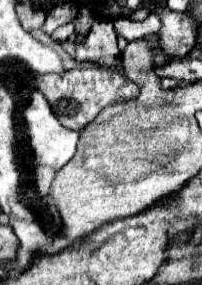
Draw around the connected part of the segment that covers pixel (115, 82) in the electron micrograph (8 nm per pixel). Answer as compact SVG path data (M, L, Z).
M74 69L60 75L36 75L34 87L46 97L54 115L62 125L74 131L82 131L106 105L114 101L126 101L138 97L138 85L132 83L122 71L112 69Z

